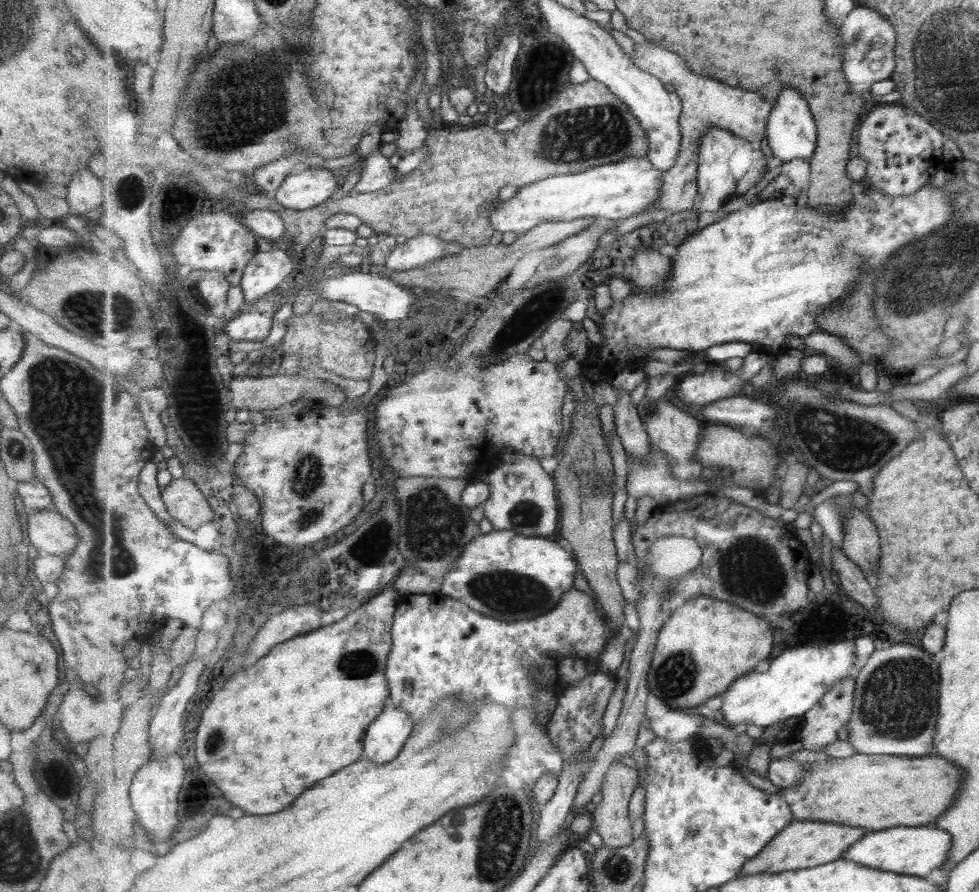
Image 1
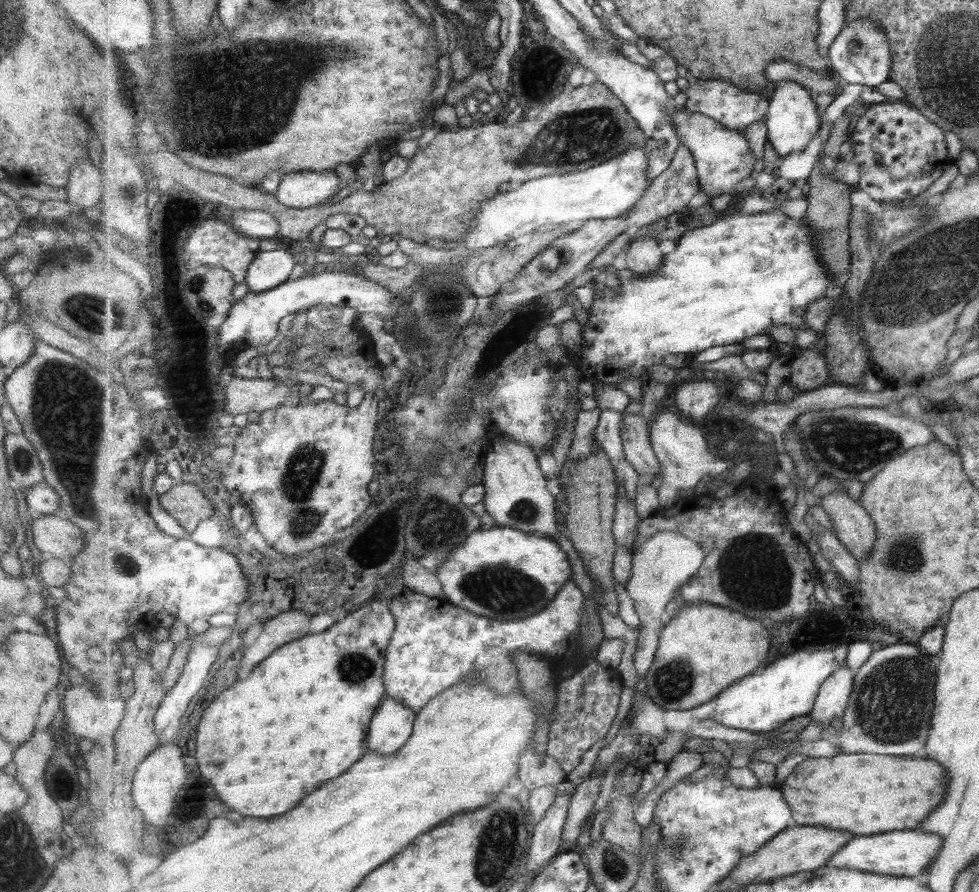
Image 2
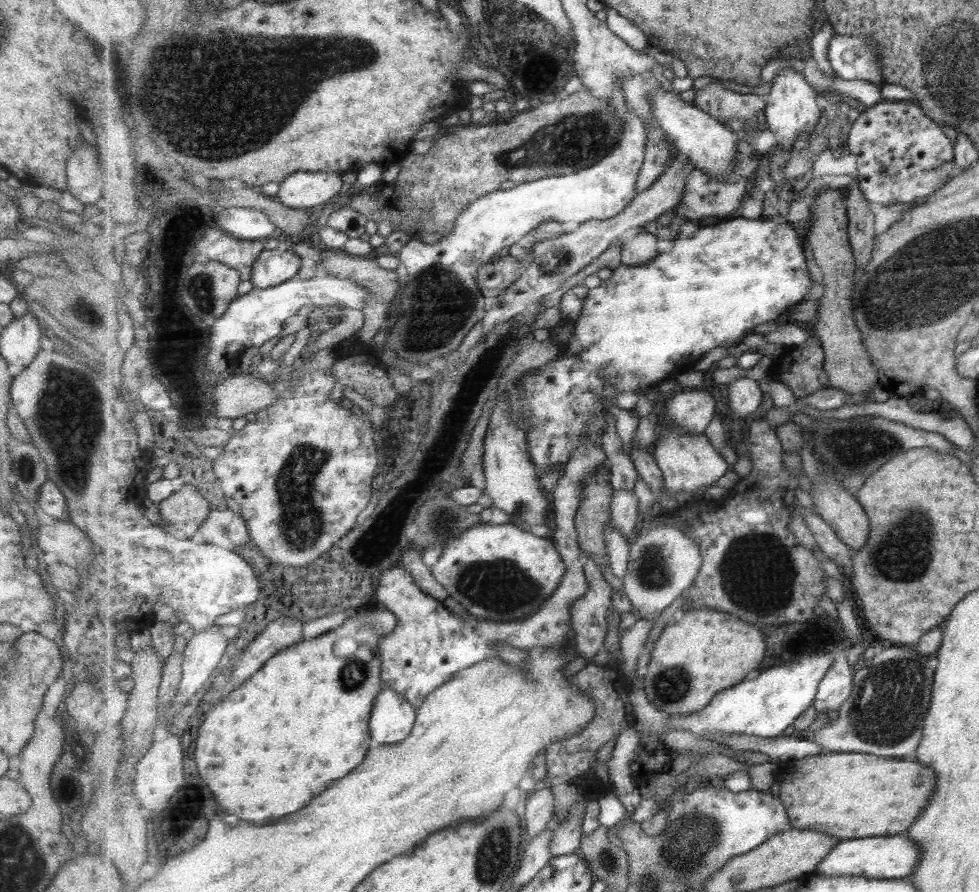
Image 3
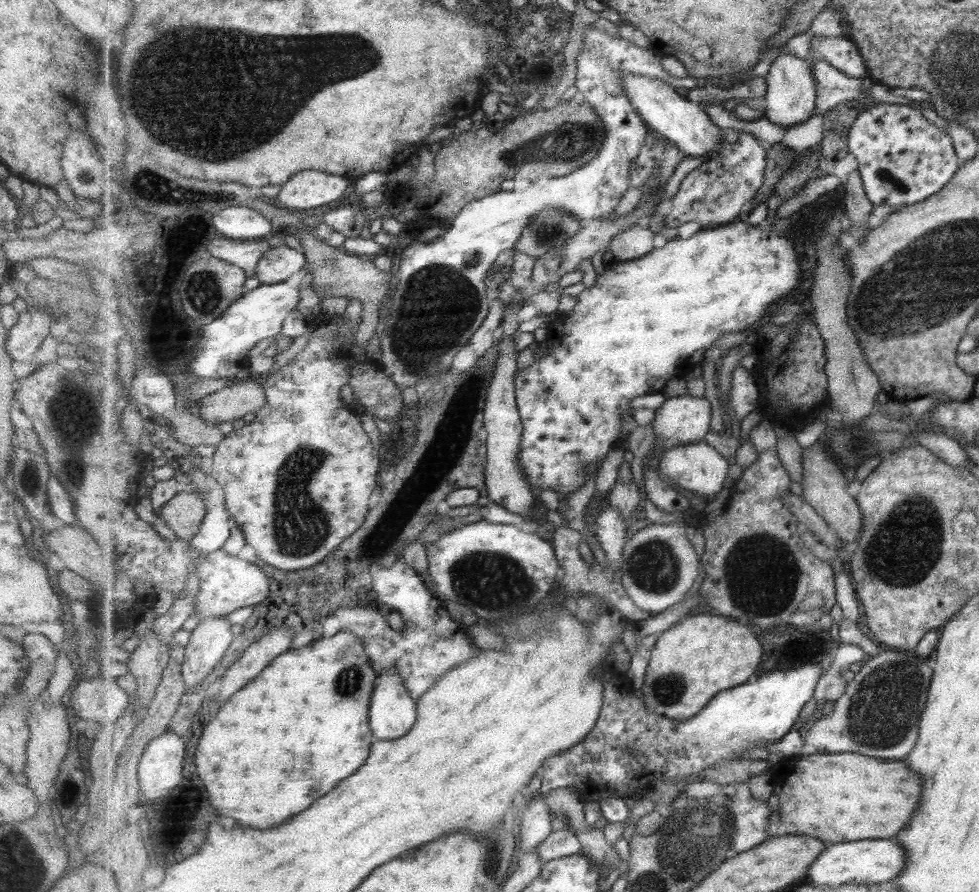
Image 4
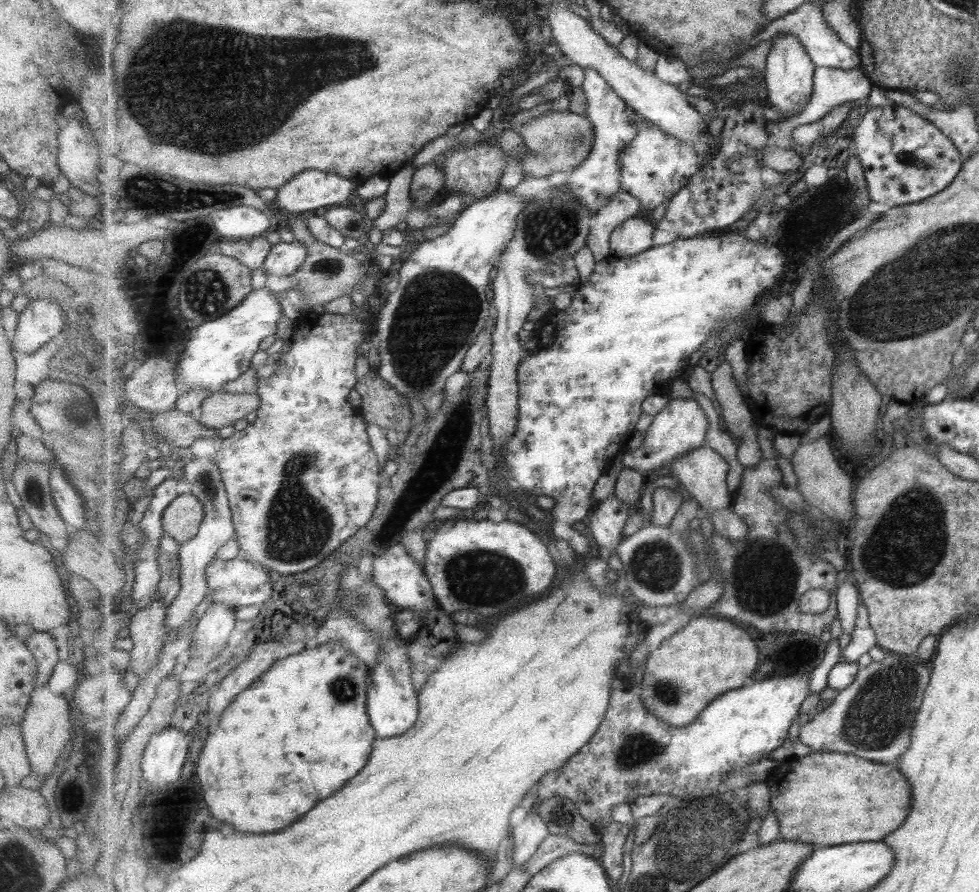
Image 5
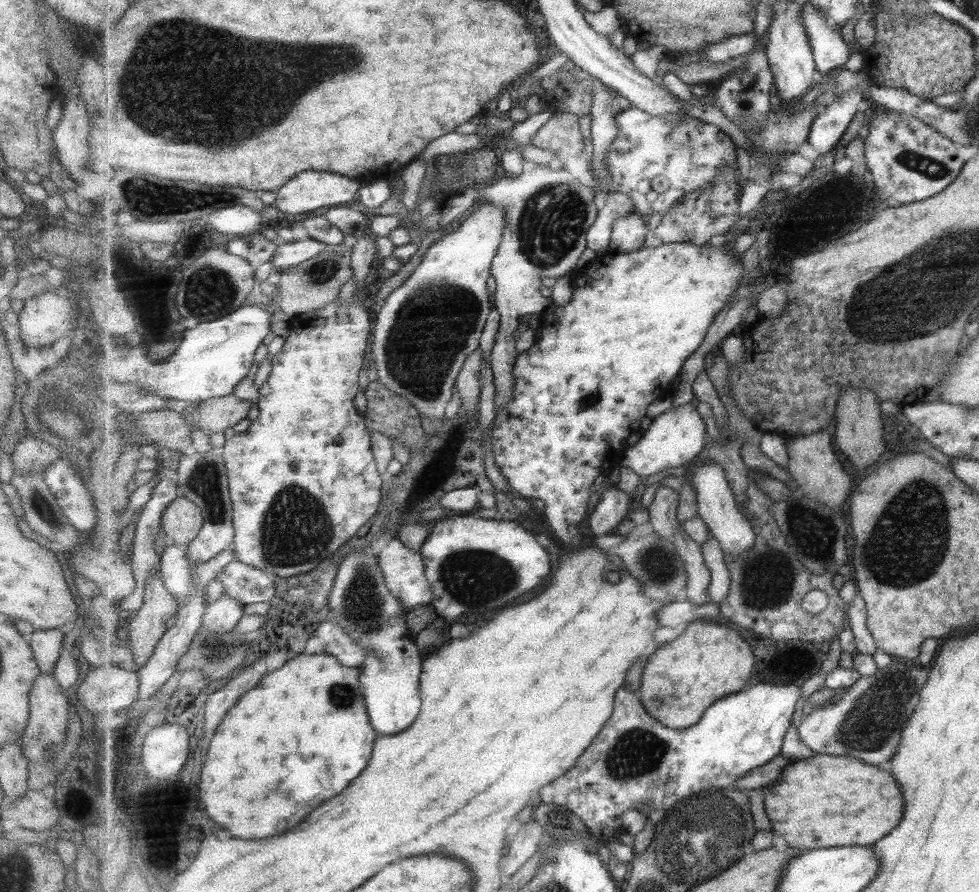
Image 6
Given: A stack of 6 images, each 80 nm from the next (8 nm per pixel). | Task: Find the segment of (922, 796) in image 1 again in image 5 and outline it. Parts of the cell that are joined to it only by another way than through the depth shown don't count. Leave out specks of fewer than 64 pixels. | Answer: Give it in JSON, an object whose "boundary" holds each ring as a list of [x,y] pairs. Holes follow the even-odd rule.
{"boundary":[[[812,752],[803,758],[782,762],[776,774],[768,780],[772,792],[772,806],[780,824],[783,839],[811,843],[819,847],[856,842],[883,841],[907,820],[912,792],[907,778],[897,766],[885,766],[860,758],[855,754]]]}

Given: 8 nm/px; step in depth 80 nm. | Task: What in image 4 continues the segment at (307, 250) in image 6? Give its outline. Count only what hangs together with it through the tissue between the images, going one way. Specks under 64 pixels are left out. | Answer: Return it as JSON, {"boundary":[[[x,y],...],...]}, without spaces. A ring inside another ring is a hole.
{"boundary":[[[280,244],[269,249],[258,264],[256,277],[262,285],[285,283],[287,278],[305,269],[306,254]]]}

